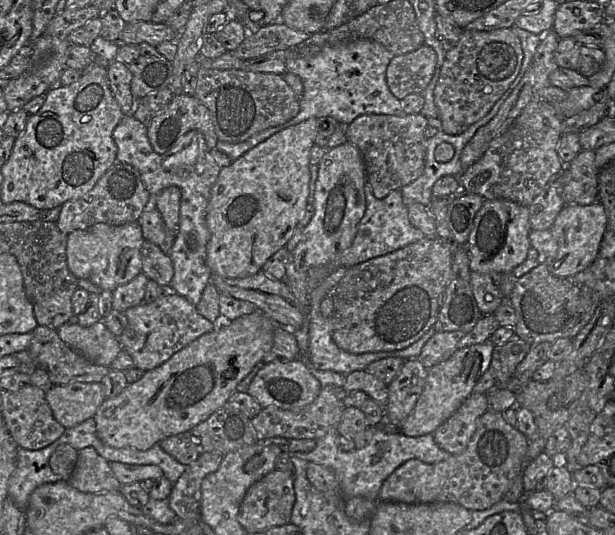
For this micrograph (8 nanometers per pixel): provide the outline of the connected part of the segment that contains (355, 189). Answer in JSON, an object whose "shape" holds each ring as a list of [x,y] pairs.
{"shape":[[[347,141],[327,149],[319,164],[314,216],[303,229],[302,239],[291,253],[294,265],[305,268],[323,265],[352,245],[358,225],[366,211],[366,182],[365,164],[355,145]]]}

